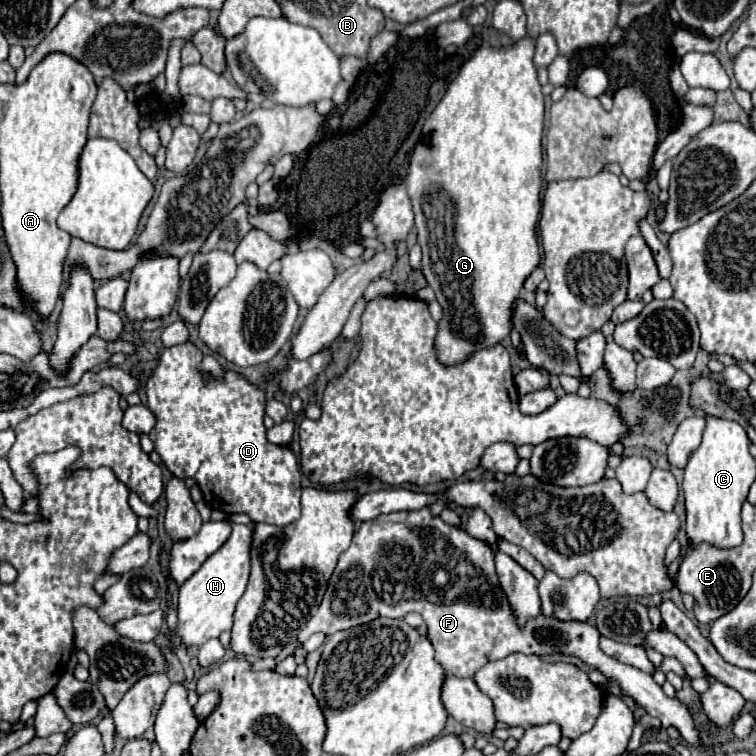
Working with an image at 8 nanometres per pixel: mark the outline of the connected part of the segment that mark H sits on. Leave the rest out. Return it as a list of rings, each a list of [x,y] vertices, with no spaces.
[[[252,523],[250,525],[232,525],[230,539],[214,553],[210,555],[204,565],[178,589],[178,625],[172,633],[166,629],[166,639],[170,651],[178,649],[178,641],[184,643],[184,647],[200,647],[208,639],[218,637],[222,631],[232,629],[232,613],[242,597],[248,575],[250,575],[250,543],[252,543]]]

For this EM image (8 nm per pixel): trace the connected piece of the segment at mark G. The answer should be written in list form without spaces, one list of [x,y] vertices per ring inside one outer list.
[[[524,37],[510,49],[494,49],[494,47],[478,47],[474,55],[462,65],[458,77],[450,83],[446,95],[436,105],[432,115],[426,119],[422,127],[422,137],[418,145],[414,147],[410,169],[406,177],[406,189],[414,205],[416,215],[416,231],[418,231],[418,243],[422,247],[422,273],[428,281],[428,285],[434,289],[438,303],[442,305],[442,321],[438,323],[438,333],[434,339],[434,347],[438,353],[438,361],[442,365],[458,365],[466,361],[472,353],[478,349],[492,347],[506,339],[512,331],[512,315],[514,315],[514,303],[520,295],[520,289],[526,281],[526,277],[540,265],[540,245],[538,245],[538,217],[540,217],[540,187],[542,187],[542,123],[544,123],[544,95],[542,87],[536,77],[536,67],[532,63],[534,57],[536,39]]]

